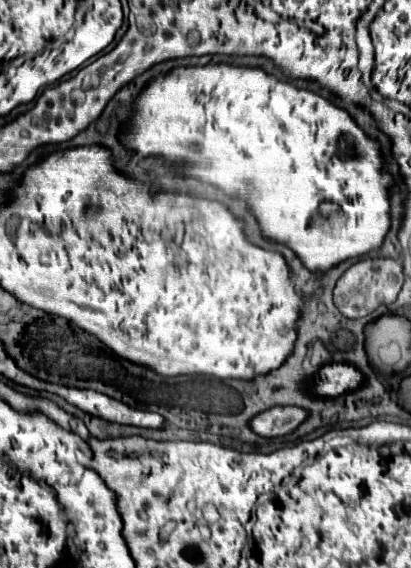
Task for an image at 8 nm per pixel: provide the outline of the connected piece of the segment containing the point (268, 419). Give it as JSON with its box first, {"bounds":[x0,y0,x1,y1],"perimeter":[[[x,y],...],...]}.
{"bounds":[248,405,308,437],"perimeter":[[[278,405],[258,413],[254,419],[250,419],[248,427],[260,437],[282,437],[294,431],[306,417],[308,417],[308,411],[300,407]]]}

